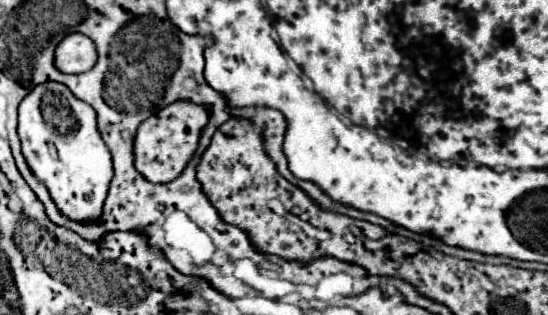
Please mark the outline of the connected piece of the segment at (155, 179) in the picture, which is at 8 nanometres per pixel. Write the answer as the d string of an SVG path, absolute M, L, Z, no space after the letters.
M176 101L174 105L168 105L166 109L154 113L154 117L148 117L136 133L136 169L152 183L168 183L176 179L194 155L200 131L204 129L208 115L210 113L206 113L202 105L190 105L190 101Z

